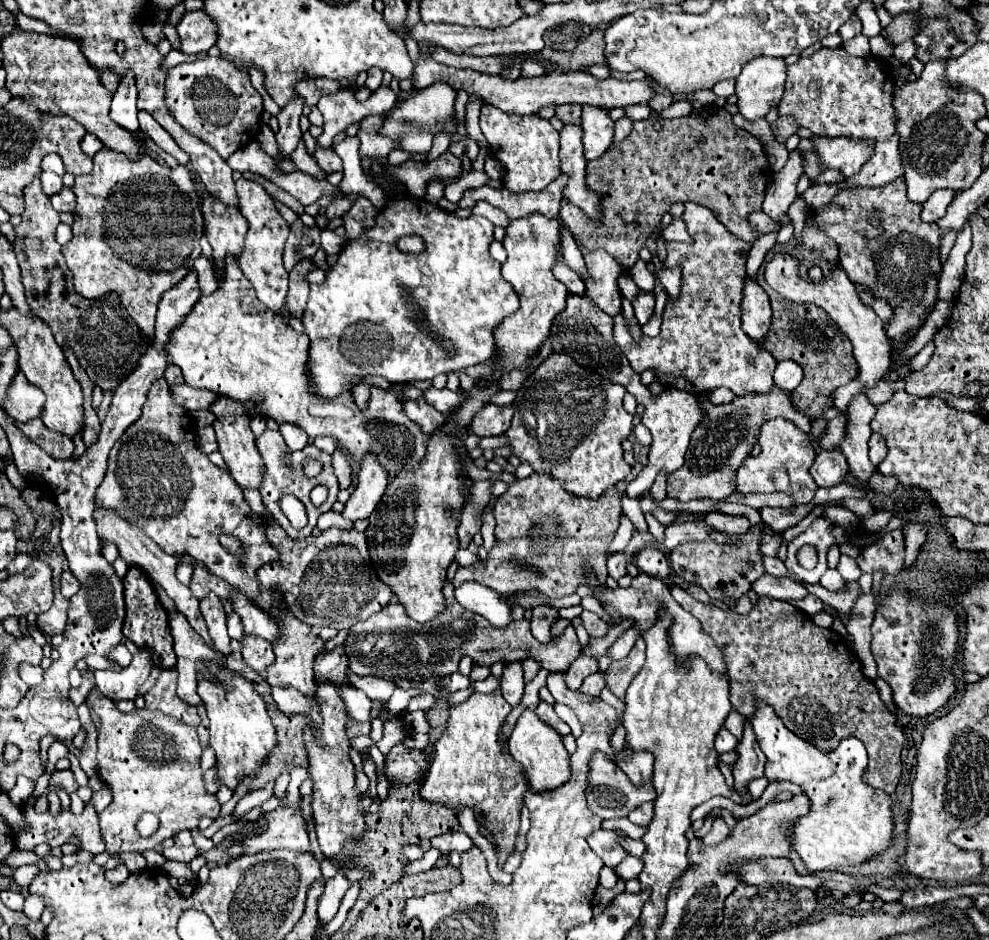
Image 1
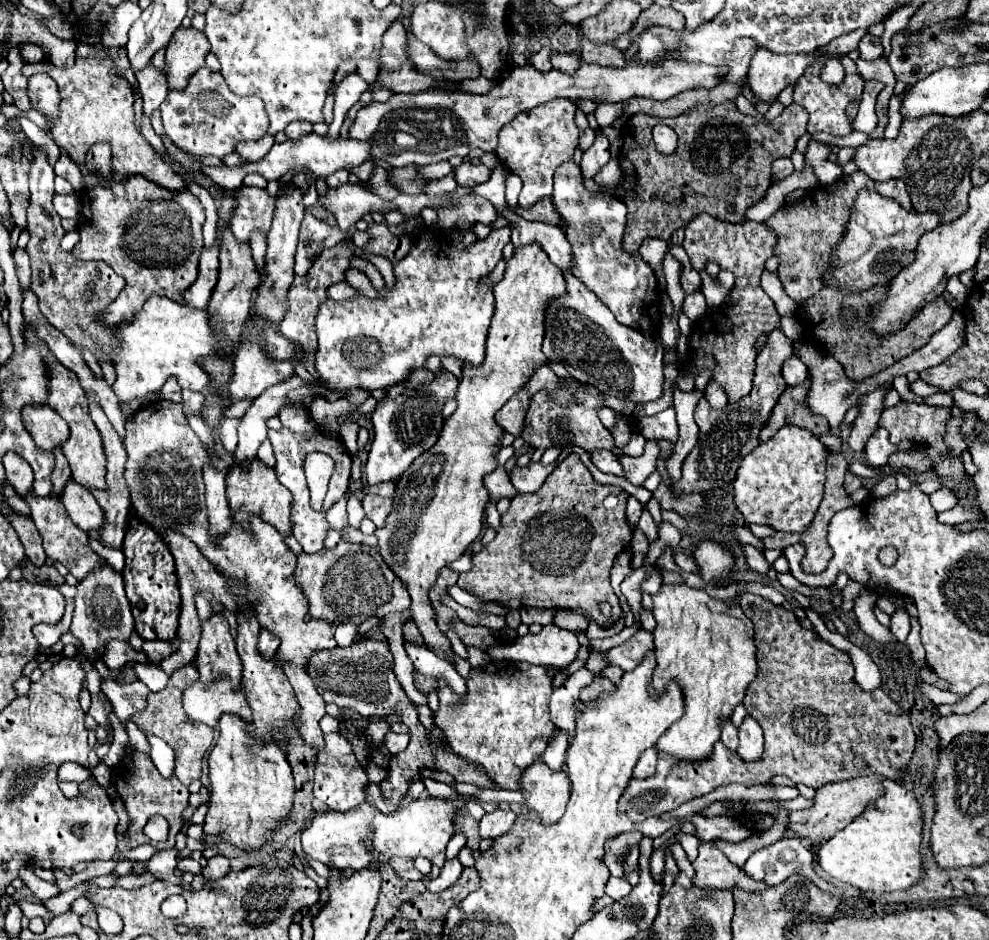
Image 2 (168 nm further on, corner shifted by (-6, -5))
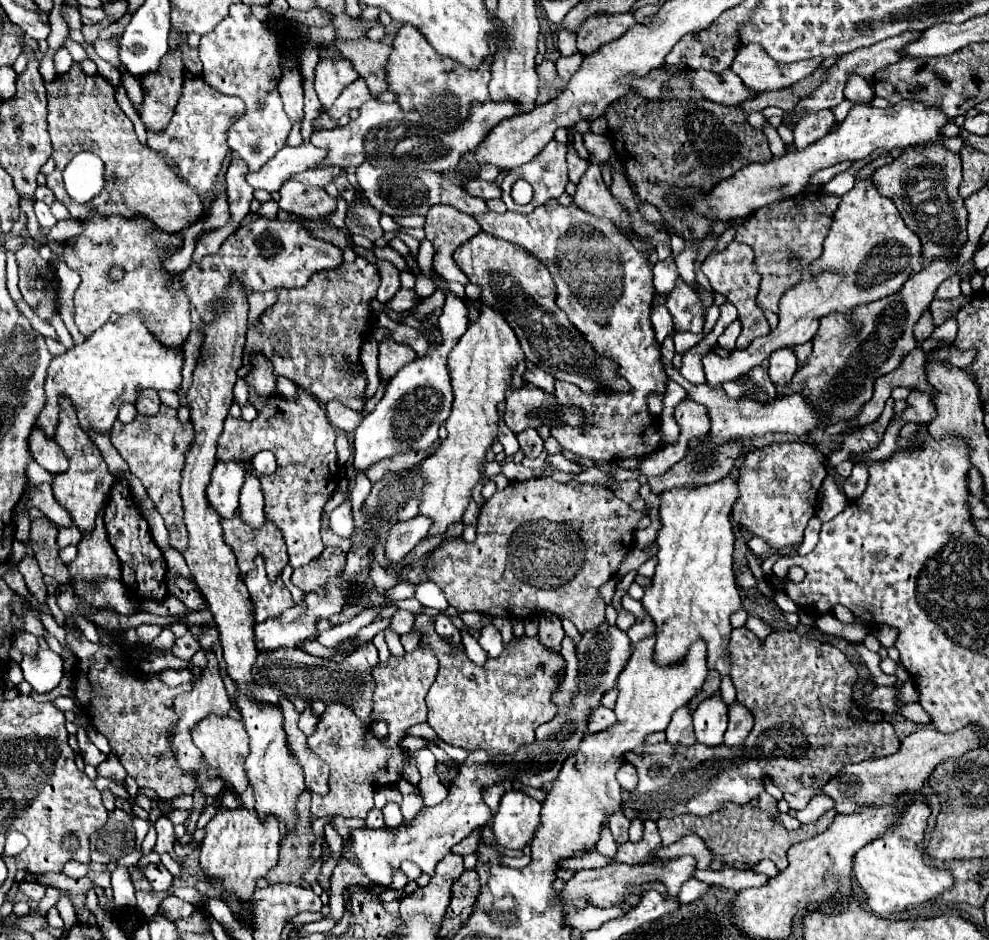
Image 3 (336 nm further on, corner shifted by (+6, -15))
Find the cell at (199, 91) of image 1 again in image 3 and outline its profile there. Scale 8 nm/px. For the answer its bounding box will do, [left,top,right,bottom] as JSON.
[148,78,246,194]

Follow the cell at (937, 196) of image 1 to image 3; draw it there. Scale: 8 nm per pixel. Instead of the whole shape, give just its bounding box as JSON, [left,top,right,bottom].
[702,178,920,388]

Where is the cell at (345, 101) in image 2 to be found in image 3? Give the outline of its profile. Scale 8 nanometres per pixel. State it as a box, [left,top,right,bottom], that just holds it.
[316,58,358,110]

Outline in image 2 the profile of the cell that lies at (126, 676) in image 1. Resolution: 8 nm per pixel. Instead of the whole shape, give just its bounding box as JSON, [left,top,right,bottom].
[144,636,180,664]

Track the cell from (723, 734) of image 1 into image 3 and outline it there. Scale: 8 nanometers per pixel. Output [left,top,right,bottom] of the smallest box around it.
[694,694,728,746]

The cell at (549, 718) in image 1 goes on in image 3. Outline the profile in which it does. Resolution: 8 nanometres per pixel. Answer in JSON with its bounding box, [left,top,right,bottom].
[426,636,566,756]

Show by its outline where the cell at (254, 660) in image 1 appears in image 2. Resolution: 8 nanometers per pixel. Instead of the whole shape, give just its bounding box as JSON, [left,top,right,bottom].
[258,630,280,658]

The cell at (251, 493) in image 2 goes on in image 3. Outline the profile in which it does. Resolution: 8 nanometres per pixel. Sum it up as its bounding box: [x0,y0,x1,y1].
[220,510,288,576]

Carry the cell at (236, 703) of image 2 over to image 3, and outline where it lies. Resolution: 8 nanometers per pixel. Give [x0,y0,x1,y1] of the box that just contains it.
[192,714,250,794]

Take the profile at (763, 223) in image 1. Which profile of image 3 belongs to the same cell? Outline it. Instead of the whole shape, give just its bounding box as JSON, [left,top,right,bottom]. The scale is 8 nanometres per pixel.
[702,240,770,348]

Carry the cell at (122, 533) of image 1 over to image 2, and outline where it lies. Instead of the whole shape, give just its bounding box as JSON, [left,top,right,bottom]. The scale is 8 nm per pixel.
[62,482,104,532]

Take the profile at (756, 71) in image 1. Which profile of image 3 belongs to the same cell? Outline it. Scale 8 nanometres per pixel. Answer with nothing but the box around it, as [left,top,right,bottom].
[730,44,822,94]

